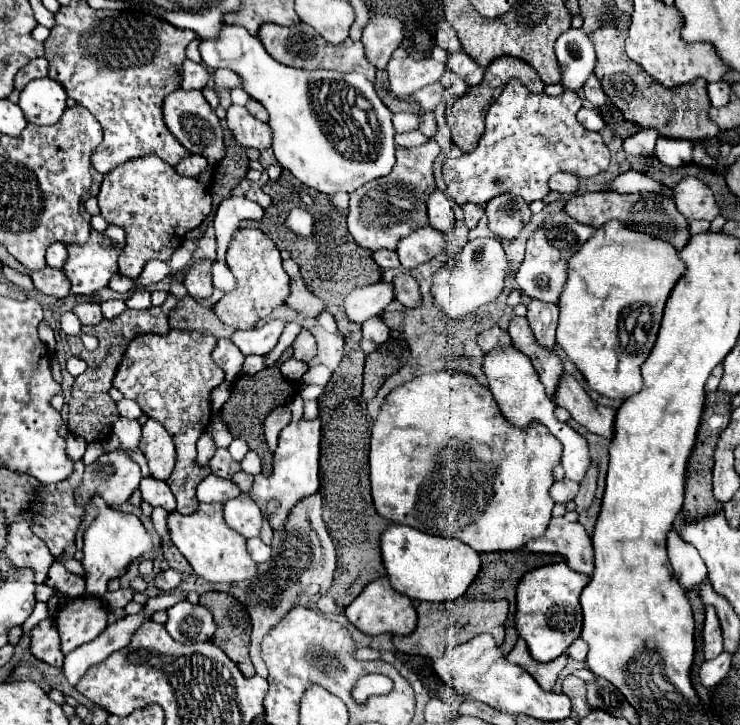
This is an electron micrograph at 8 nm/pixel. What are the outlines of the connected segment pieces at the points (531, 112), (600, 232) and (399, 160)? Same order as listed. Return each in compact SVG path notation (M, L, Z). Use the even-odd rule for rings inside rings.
M518 78L510 80L486 114L486 130L480 138L478 148L470 154L462 154L460 158L444 160L442 172L448 186L448 192L446 192L448 198L460 206L466 202L484 206L494 196L510 192L510 194L522 196L526 202L534 202L534 200L542 200L548 194L548 178L556 172L594 176L606 170L610 164L610 150L598 132L590 132L582 128L582 124L578 124L576 112L580 108L582 108L582 100L574 90L566 90L560 96L548 96L544 92L534 94Z
M610 220L602 228L598 228L594 236L574 254L574 258L568 260L568 280L558 300L560 318L558 318L558 330L556 330L556 344L566 352L568 360L582 372L582 376L586 378L592 390L612 400L614 398L626 400L632 394L640 392L642 388L640 366L646 362L646 358L654 348L660 322L662 322L664 304L672 288L676 286L676 282L684 276L684 272L686 272L686 264L682 262L680 254L672 244L666 244L666 240L656 240L656 236L650 236L644 232L634 232L626 228L620 220ZM624 308L634 312L638 308L636 326L632 330L626 330L630 336L628 346L622 346L620 330L618 330L618 318Z
M434 138L416 148L396 148L396 164L392 174L372 180L350 194L350 212L348 212L348 230L354 240L368 250L396 250L396 244L406 238L410 232L428 224L426 200L434 192L434 174L432 164L440 148Z

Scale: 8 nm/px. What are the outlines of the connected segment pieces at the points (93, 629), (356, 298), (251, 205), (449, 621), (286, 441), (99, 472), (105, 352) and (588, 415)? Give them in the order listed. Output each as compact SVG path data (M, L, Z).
M70 598L56 614L56 628L62 640L62 652L68 654L70 650L94 640L108 624L106 614L108 612L102 606L100 598Z
M376 282L350 292L346 298L346 314L352 322L362 324L366 318L382 314L382 310L394 300L394 286L388 282Z
M226 198L214 218L214 230L216 230L216 240L218 240L218 262L224 262L226 258L226 248L228 242L232 240L232 234L240 228L242 220L252 220L252 218L262 218L264 216L264 208L248 198Z
M458 598L454 602L414 602L414 608L418 612L418 628L410 636L394 636L394 646L400 652L426 656L426 658L442 658L444 652L450 648L464 644L472 640L474 636L488 632L494 636L496 644L500 646L504 642L504 622L508 616L508 602L506 600L466 600Z
M300 418L298 422L290 422L290 424L280 432L280 438L278 438L278 450L276 450L276 454L274 454L274 472L272 472L272 476L268 476L268 478L262 476L262 474L254 476L254 486L252 486L252 490L248 492L248 496L260 506L260 510L266 512L266 504L268 504L270 500L278 500L278 502L280 502L278 512L270 518L270 526L272 526L274 530L284 528L284 524L286 524L286 516L288 516L290 508L292 508L298 500L302 500L302 498L306 498L306 496L318 492L318 488L320 488L320 476L318 476L320 436L322 436L322 434L320 434L320 418L316 418L316 420Z
M116 450L86 466L84 482L75 490L75 497L80 494L79 503L84 505L92 494L100 494L108 506L120 506L138 488L140 478L140 466L132 462L126 452Z
M168 296L168 300L162 306L152 306L148 310L124 310L120 316L116 316L114 320L102 320L96 326L82 326L84 334L94 334L98 338L98 348L96 350L86 350L82 340L78 336L68 336L68 344L74 356L82 358L88 368L86 372L82 372L74 384L72 384L72 398L68 402L70 406L70 414L68 414L68 430L74 436L82 436L86 442L96 442L96 440L104 440L110 432L112 432L112 422L116 422L120 418L118 410L116 410L116 402L108 396L108 390L112 386L112 378L116 374L116 368L120 364L120 360L124 358L124 352L128 348L128 344L138 336L138 334L166 334L170 330L168 326L168 316L166 312L170 312L170 308L174 308L174 304L178 304L176 296Z
M564 376L560 380L554 402L558 406L566 408L572 414L572 418L580 426L588 428L592 434L598 434L608 440L614 438L616 410L592 402L590 396L586 394L586 390L572 376Z

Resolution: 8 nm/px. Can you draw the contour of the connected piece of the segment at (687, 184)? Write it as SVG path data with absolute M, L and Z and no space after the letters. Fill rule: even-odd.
M682 178L672 192L678 212L684 214L688 220L710 222L720 214L712 190L698 178Z

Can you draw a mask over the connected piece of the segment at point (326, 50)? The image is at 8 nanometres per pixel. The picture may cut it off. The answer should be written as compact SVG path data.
M298 22L294 26L278 26L278 24L262 24L258 30L258 38L264 44L266 52L280 64L284 66L292 66L292 68L304 68L304 70L316 70L316 68L324 68L324 70L338 70L338 72L360 72L364 74L368 80L374 80L376 68L366 60L364 56L364 48L362 42L354 42L352 38L346 38L342 44L330 44L326 40L322 40L322 36L318 36L318 32L314 32L314 28L310 28L304 22Z

